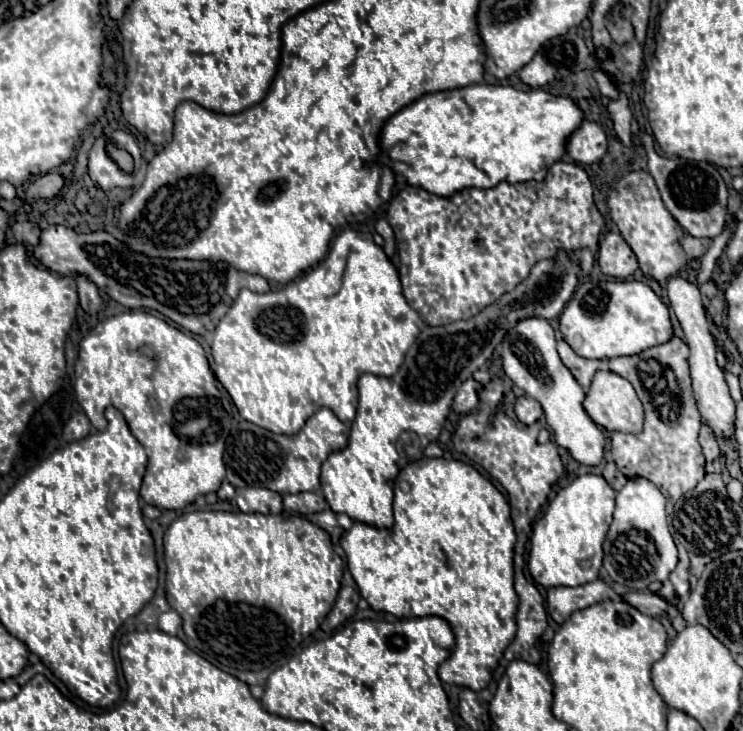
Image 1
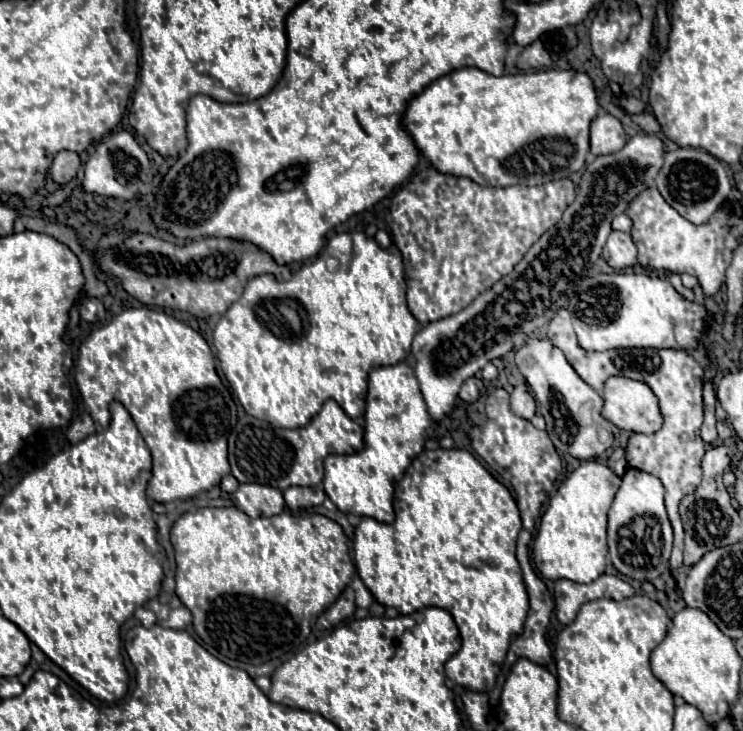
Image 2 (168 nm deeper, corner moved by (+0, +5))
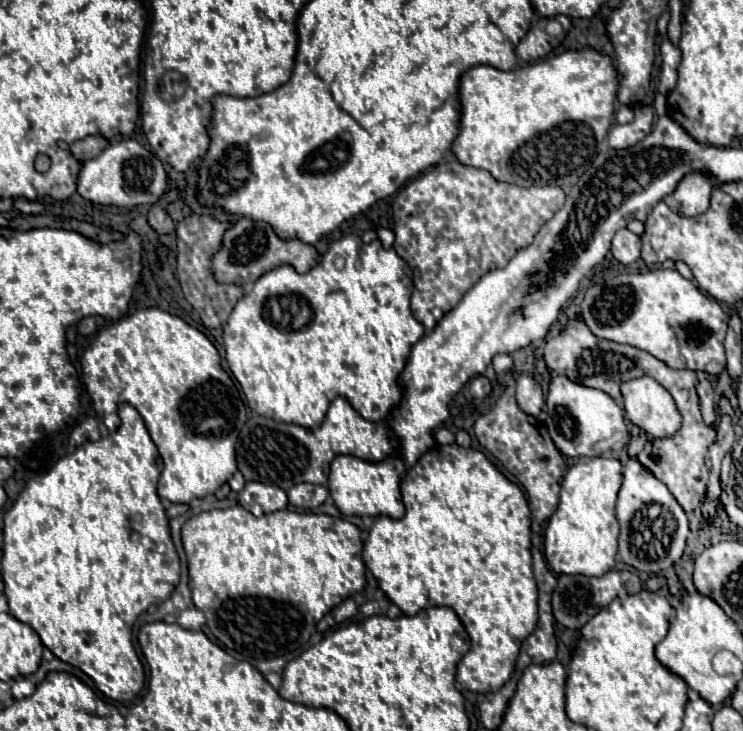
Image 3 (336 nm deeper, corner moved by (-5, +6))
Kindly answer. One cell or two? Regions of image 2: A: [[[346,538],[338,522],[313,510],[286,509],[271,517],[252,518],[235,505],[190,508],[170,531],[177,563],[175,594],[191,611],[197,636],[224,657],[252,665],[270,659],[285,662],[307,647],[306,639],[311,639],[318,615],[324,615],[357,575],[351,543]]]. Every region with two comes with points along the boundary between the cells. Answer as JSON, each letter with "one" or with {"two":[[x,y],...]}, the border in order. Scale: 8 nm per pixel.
{"A":"one"}

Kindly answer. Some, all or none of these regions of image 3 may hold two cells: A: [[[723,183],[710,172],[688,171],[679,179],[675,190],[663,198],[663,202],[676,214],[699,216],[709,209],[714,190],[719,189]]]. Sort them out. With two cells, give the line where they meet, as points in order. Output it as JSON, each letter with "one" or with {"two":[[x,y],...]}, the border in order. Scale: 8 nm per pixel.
{"A":"one"}

